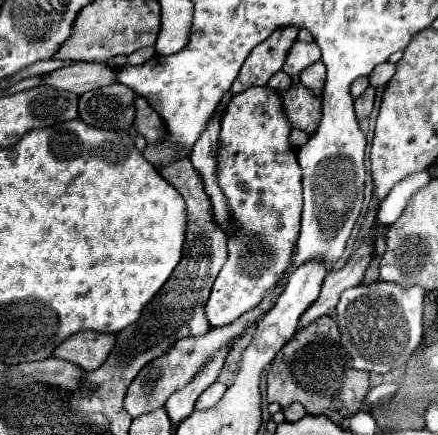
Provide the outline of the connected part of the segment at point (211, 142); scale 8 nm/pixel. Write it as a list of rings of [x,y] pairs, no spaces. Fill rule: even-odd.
[[[222,109],[216,111],[202,137],[196,141],[196,147],[192,147],[192,153],[190,153],[190,159],[192,159],[192,165],[196,167],[196,171],[202,175],[204,179],[204,187],[210,195],[210,201],[214,205],[214,217],[216,217],[216,223],[226,231],[226,235],[230,235],[230,217],[228,217],[228,205],[224,203],[224,197],[220,193],[220,187],[216,185],[216,177],[214,177],[214,171],[216,171],[216,149],[218,149],[218,133],[220,133],[220,119],[222,119]]]

